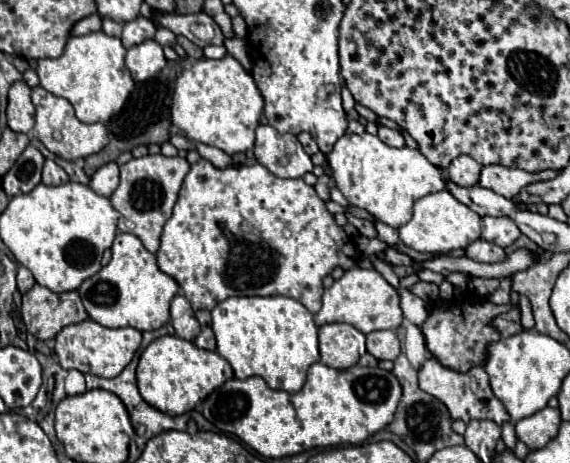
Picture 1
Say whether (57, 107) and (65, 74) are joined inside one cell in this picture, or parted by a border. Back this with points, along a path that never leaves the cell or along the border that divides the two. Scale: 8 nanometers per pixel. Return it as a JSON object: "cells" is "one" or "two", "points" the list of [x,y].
{"cells":"two","points":[[39,86],[42,86],[52,95],[56,95],[56,97],[67,99],[72,104],[76,117],[82,123],[94,124],[100,122],[106,125]]}

